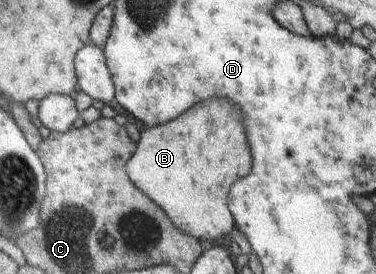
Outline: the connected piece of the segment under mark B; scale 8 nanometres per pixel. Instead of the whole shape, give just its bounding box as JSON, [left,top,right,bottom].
[128,99,251,245]

